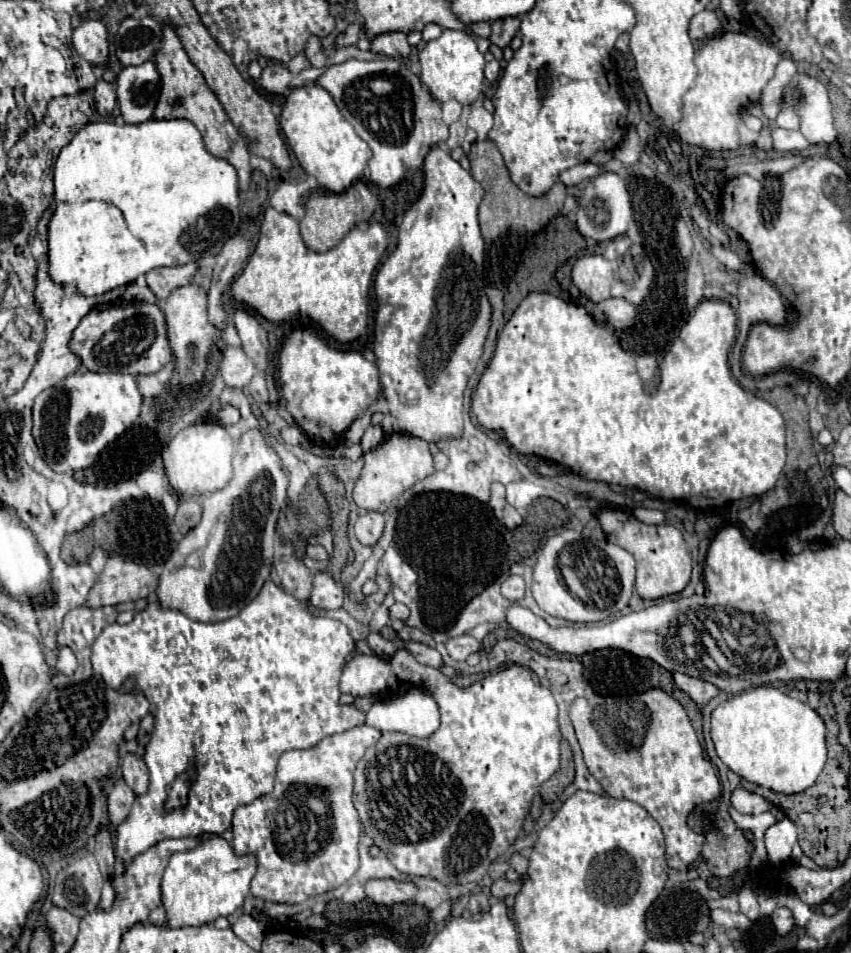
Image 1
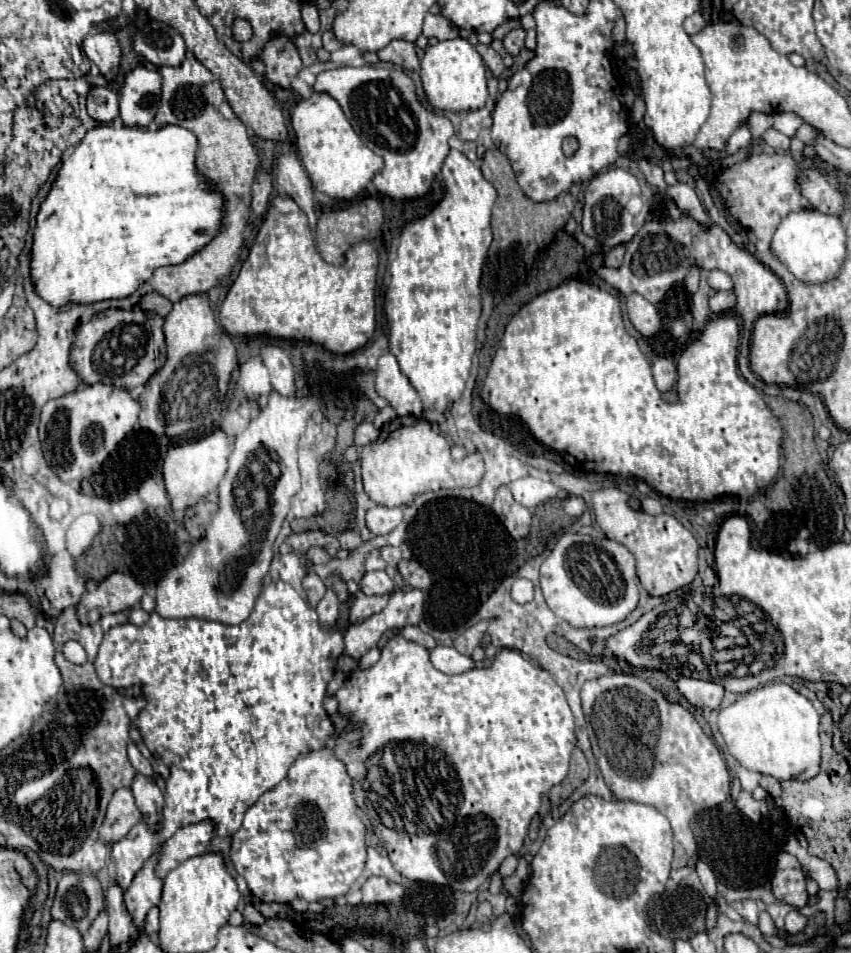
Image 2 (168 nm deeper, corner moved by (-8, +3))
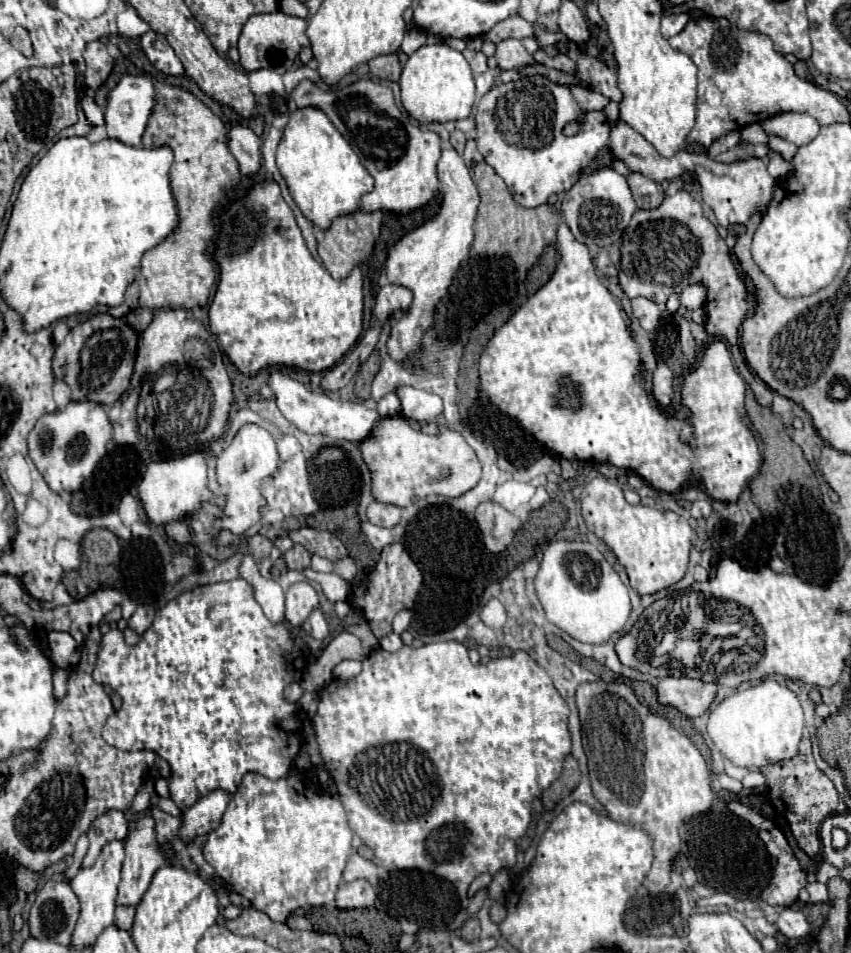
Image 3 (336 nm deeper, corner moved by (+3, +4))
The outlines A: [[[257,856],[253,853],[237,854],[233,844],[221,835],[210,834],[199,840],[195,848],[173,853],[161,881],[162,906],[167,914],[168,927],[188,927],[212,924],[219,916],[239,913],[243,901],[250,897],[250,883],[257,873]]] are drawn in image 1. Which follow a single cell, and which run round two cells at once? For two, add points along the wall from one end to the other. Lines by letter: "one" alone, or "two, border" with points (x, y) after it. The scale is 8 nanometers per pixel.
A: one

